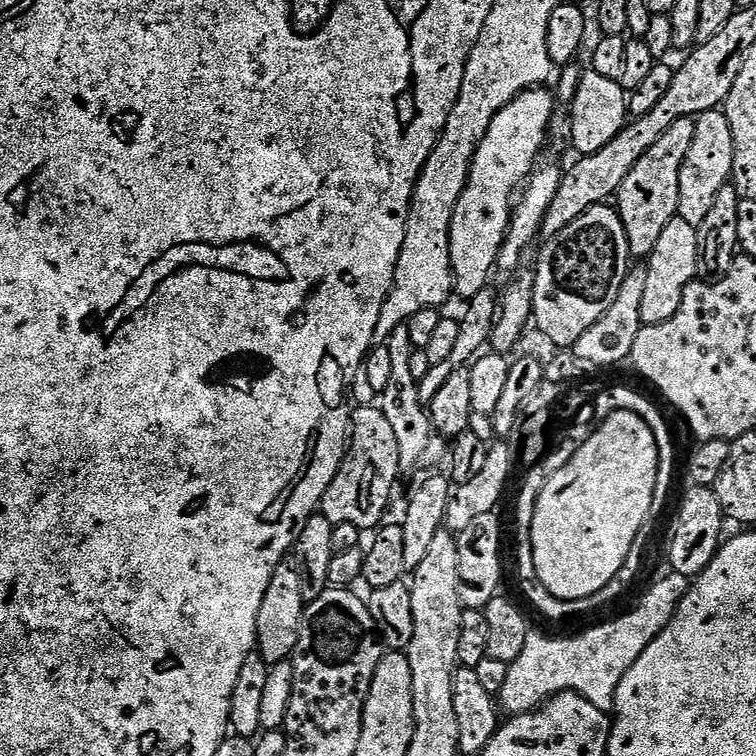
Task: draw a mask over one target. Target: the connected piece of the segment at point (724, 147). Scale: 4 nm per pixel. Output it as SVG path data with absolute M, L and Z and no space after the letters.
M723 110L704 112L695 117L695 121L694 142L690 142L690 150L678 174L678 214L690 222L690 226L697 228L706 219L710 206L714 206L718 190L722 190L722 186L732 179L734 134Z

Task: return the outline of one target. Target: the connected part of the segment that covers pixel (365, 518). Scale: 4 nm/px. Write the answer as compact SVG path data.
M378 406L353 411L350 416L348 447L338 474L324 495L322 515L333 526L349 524L361 530L375 529L385 519L384 511L392 500L392 491L396 488L400 472L402 465L398 454L398 438L394 438L394 430L390 422L386 422L384 411Z

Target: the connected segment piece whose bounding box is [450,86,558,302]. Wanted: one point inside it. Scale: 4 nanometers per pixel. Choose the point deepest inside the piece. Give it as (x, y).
(506, 157)

